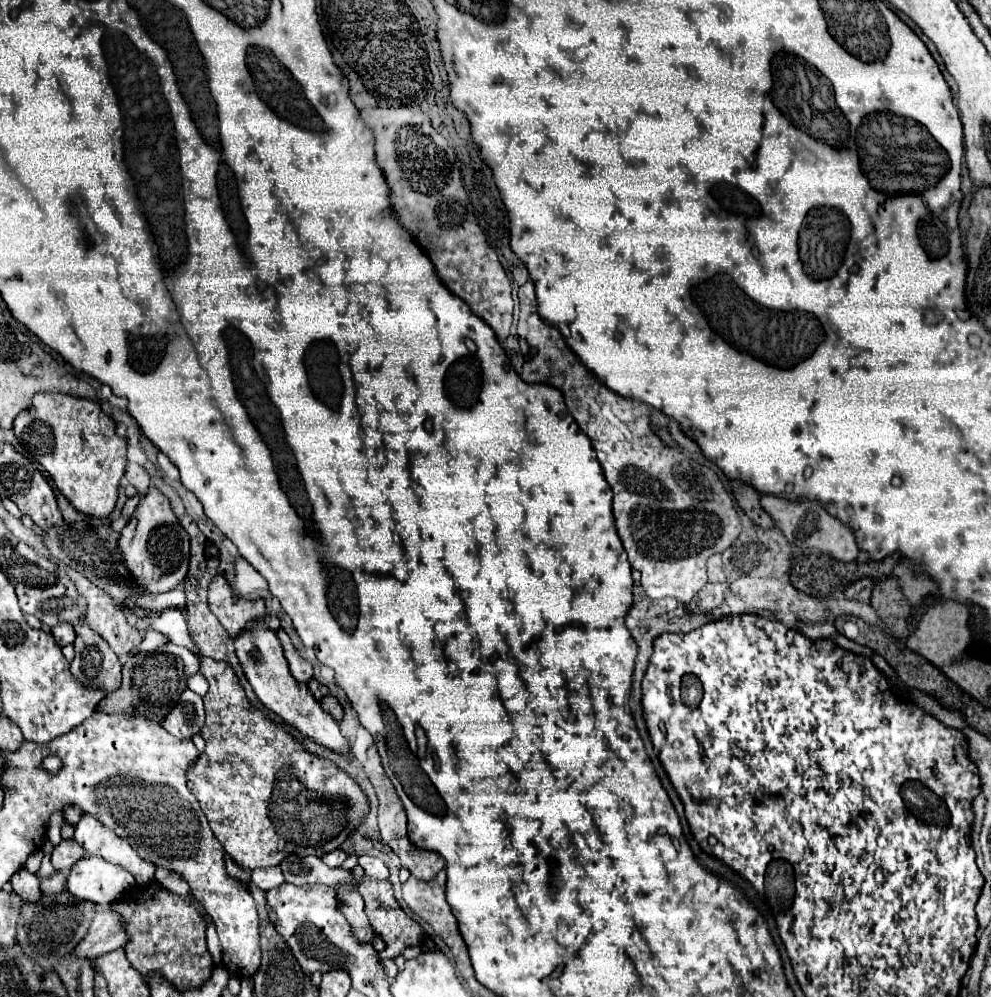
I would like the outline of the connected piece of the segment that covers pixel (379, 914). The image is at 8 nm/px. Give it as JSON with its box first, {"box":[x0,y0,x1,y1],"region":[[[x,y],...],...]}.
{"box":[357,877,421,959],"region":[[[363,877],[357,891],[361,893],[363,901],[365,901],[365,913],[369,917],[369,923],[371,927],[375,929],[375,933],[385,941],[385,951],[381,951],[381,957],[383,959],[395,959],[399,957],[407,947],[415,947],[419,945],[421,941],[421,927],[411,921],[403,909],[397,905],[395,897],[393,897],[393,887],[389,881],[377,881],[377,879],[369,879],[369,877]]]}

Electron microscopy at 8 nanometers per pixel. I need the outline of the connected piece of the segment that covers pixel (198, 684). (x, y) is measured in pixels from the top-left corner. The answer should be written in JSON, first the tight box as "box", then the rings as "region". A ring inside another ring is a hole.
{"box":[187,673,207,697],"region":[[[201,673],[191,675],[191,677],[187,679],[187,685],[189,685],[189,689],[193,689],[195,693],[199,693],[201,697],[207,693],[207,681],[205,681],[205,677],[203,677]]]}

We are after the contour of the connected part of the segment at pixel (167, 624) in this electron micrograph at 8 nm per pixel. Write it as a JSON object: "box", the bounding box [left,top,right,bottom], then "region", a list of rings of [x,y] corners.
{"box":[137,607,197,651],"region":[[[171,607],[171,609],[165,609],[163,613],[159,615],[147,615],[147,617],[141,617],[137,619],[137,629],[141,633],[153,629],[153,631],[159,631],[161,635],[165,635],[171,643],[175,645],[181,645],[181,647],[187,647],[191,651],[195,651],[197,647],[189,641],[189,631],[187,631],[187,625],[185,625],[185,617],[179,609]]]}

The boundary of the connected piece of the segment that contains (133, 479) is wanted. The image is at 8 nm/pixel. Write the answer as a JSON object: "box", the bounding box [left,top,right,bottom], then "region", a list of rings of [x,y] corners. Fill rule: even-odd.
{"box":[125,463,149,497],"region":[[[129,463],[127,471],[125,471],[125,479],[137,489],[139,497],[143,497],[147,493],[147,489],[149,489],[149,473],[141,465]]]}

